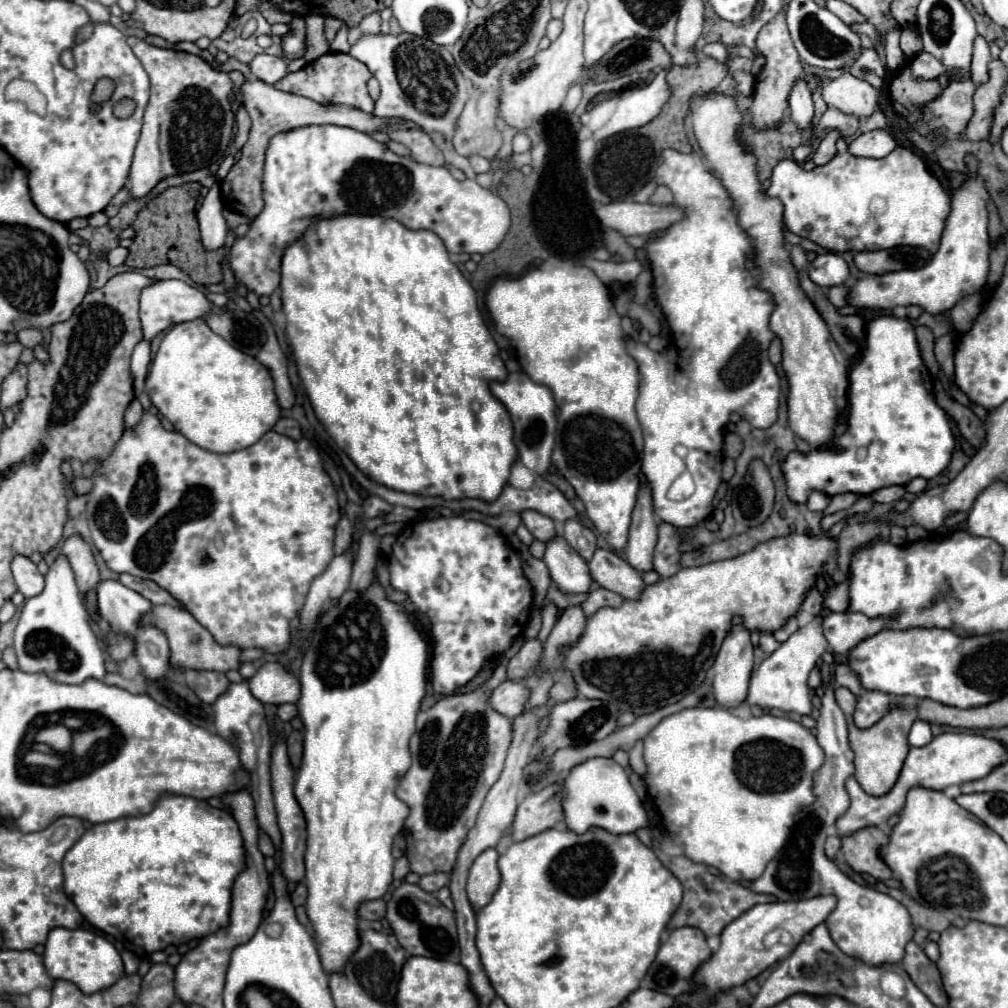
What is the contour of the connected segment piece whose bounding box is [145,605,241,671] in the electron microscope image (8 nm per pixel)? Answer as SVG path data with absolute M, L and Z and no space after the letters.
M155 605L145 617L145 623L159 627L171 647L171 663L183 669L211 669L211 671L231 671L241 667L241 649L235 645L219 645L213 635L185 609L175 609L171 605Z

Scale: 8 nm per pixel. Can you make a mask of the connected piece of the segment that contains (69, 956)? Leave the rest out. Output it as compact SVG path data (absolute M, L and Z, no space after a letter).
M57 927L49 933L47 943L45 943L45 953L43 953L43 963L47 973L57 981L71 981L75 983L85 995L91 995L95 991L103 991L107 987L113 987L117 979L125 975L123 961L119 951L115 949L113 943L109 943L105 937L87 931L87 929L63 929Z

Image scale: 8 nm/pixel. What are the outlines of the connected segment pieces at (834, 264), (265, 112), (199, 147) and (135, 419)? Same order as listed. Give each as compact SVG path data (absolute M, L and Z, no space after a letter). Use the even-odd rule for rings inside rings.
M823 253L811 263L809 277L811 277L811 281L815 281L821 287L833 287L833 285L841 285L849 279L849 267L841 255Z
M249 79L241 87L245 109L251 117L251 131L249 139L241 149L241 159L231 167L227 177L221 181L221 199L223 205L231 211L237 211L249 219L257 217L263 209L263 195L261 195L261 179L263 179L263 163L265 163L265 149L269 145L269 139L281 131L303 127L303 125L343 125L357 131L363 131L367 135L375 131L383 131L385 127L395 125L393 119L381 119L373 113L359 111L355 107L347 105L319 105L307 97L299 97L293 93L285 93L275 89L273 85L267 85L259 79Z
M127 37L127 43L151 79L151 99L145 109L141 137L129 171L131 197L141 199L161 179L209 167L223 157L235 123L229 101L233 81L225 71L213 69L197 55L159 49L139 37Z
M133 399L125 411L125 427L129 427L129 429L135 427L139 423L141 415L143 415L143 407L141 407L139 399Z

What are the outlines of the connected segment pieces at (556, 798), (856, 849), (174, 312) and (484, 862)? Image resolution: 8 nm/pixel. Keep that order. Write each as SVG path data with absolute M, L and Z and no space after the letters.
M561 783L545 785L541 791L529 793L517 807L513 821L513 839L523 841L545 829L563 823L563 789Z
M865 827L849 837L843 837L843 853L847 863L857 871L857 873L869 873L875 879L887 881L891 879L891 869L879 861L879 851L887 845L887 835L879 827Z
M177 279L157 280L157 283L149 285L141 293L141 323L143 323L143 335L147 341L151 341L157 333L165 331L167 327L173 327L183 321L199 319L207 313L211 313L213 303L203 295L197 286L189 285Z
M487 849L473 861L469 869L465 889L467 889L467 899L475 911L483 909L499 887L497 859L499 859L499 853L495 849Z

